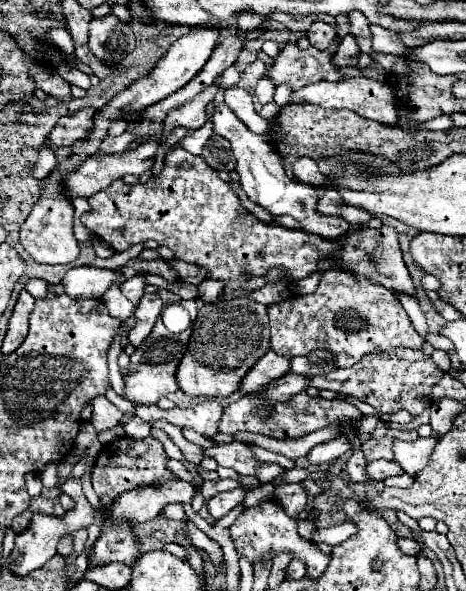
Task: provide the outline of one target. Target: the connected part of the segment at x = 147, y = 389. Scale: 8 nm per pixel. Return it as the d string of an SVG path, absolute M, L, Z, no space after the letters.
M159 319L157 325L153 327L153 333L149 333L149 337L139 347L135 347L135 351L131 355L131 363L125 373L123 397L137 403L137 405L155 405L161 397L175 393L179 389L177 381L175 381L175 369L187 349L189 335L191 335L191 329L183 331L179 335L167 331L163 321Z

